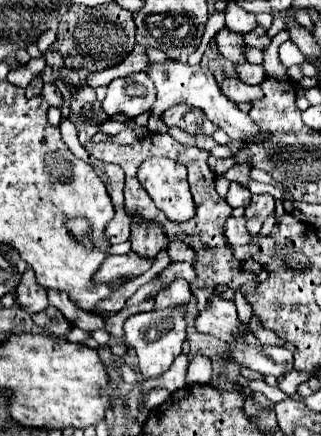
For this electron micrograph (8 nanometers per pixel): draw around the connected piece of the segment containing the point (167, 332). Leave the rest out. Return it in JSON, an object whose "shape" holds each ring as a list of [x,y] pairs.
{"shape":[[[188,306],[168,308],[168,310],[152,310],[134,314],[124,324],[124,342],[136,350],[140,360],[140,372],[144,378],[156,378],[164,374],[176,356],[182,352],[182,344],[186,342],[186,314]]]}

